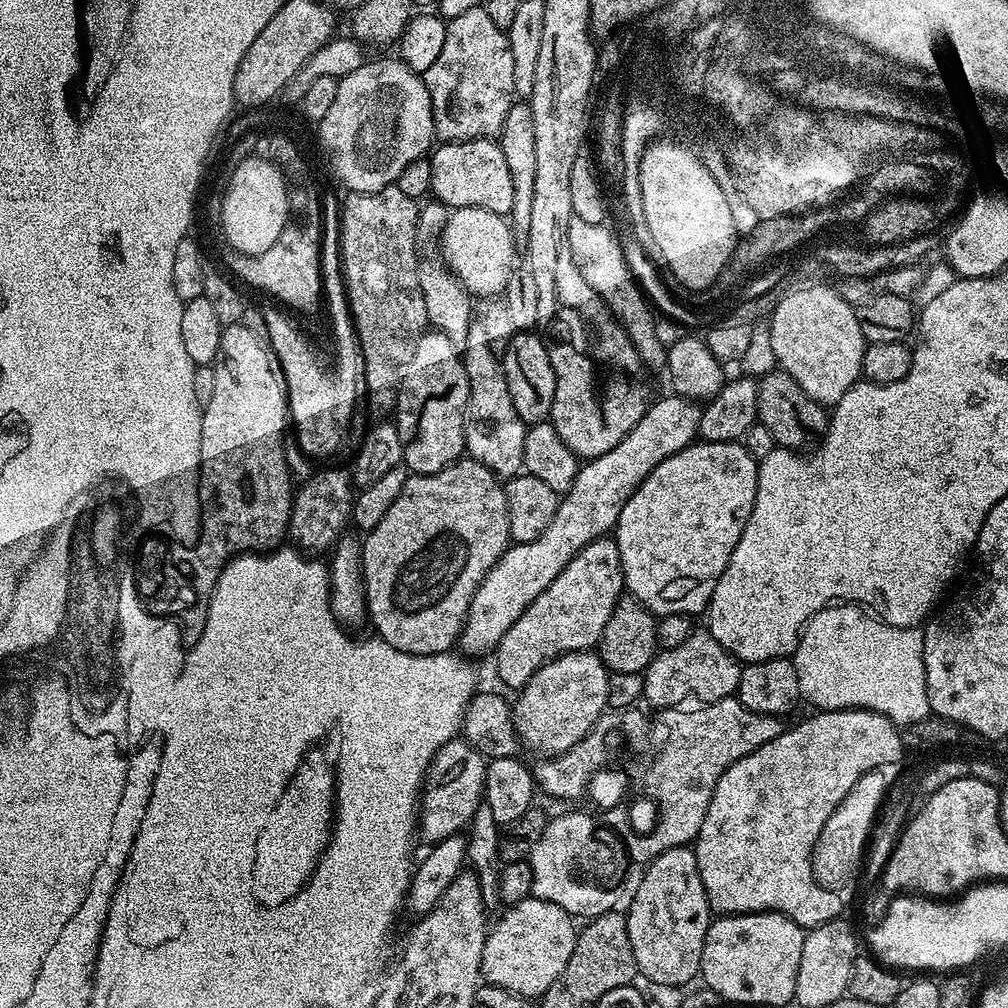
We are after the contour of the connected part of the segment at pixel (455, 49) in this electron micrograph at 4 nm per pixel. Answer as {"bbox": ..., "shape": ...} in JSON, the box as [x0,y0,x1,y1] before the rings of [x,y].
{"bbox":[422,7,517,142],"shape":[[[483,7],[468,9],[447,21],[447,25],[446,46],[442,46],[438,62],[422,73],[430,94],[436,135],[444,142],[499,137],[517,99],[508,32],[494,26]]]}

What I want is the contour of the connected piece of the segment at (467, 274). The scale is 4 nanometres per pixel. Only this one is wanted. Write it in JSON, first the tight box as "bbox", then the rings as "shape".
{"bbox":[442,208,518,297],"shape":[[[457,208],[449,213],[442,237],[448,255],[446,263],[473,297],[503,297],[510,274],[518,268],[515,238],[514,229],[505,217],[481,208]]]}

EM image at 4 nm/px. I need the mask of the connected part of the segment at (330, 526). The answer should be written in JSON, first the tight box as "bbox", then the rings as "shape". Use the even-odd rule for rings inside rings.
{"bbox":[288,468,354,554],"shape":[[[340,468],[317,471],[306,483],[295,489],[292,497],[292,517],[288,523],[291,543],[305,554],[327,553],[341,539],[343,532],[340,531],[349,527],[353,503],[354,485],[345,469],[344,472]]]}

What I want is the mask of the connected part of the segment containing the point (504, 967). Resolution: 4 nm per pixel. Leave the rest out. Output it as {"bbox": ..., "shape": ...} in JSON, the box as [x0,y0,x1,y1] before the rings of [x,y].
{"bbox":[481,898,578,998],"shape":[[[529,898],[511,905],[496,925],[491,925],[484,938],[481,977],[496,988],[510,990],[519,996],[539,998],[566,970],[574,946],[578,928],[573,917],[554,902]]]}

